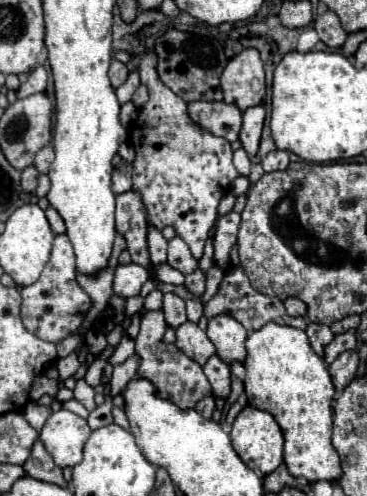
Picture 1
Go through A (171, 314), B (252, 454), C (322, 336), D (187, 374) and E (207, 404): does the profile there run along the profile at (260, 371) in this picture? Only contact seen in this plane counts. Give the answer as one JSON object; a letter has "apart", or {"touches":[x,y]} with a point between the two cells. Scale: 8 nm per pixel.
{"A":"apart","B":{"touches":[278,426]},"C":{"touches":[311,346]},"D":"apart","E":"apart"}

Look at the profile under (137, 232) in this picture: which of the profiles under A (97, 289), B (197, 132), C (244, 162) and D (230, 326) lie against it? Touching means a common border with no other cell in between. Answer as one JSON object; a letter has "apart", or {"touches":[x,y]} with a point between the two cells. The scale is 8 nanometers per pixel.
{"A":{"touches":[123,237]},"B":{"touches":[143,204]},"C":"apart","D":"apart"}

